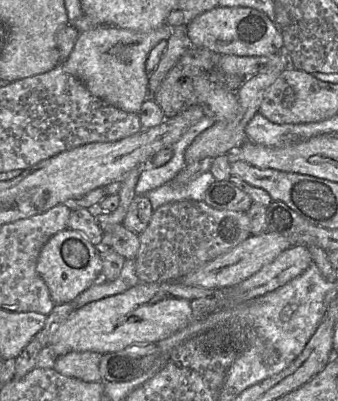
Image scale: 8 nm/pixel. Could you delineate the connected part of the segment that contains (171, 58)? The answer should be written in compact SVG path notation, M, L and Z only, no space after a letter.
M180 25L172 27L173 31L167 40L166 50L155 69L149 74L149 91L150 98L158 89L160 83L174 66L178 59L190 47L190 40L188 38L188 26Z

